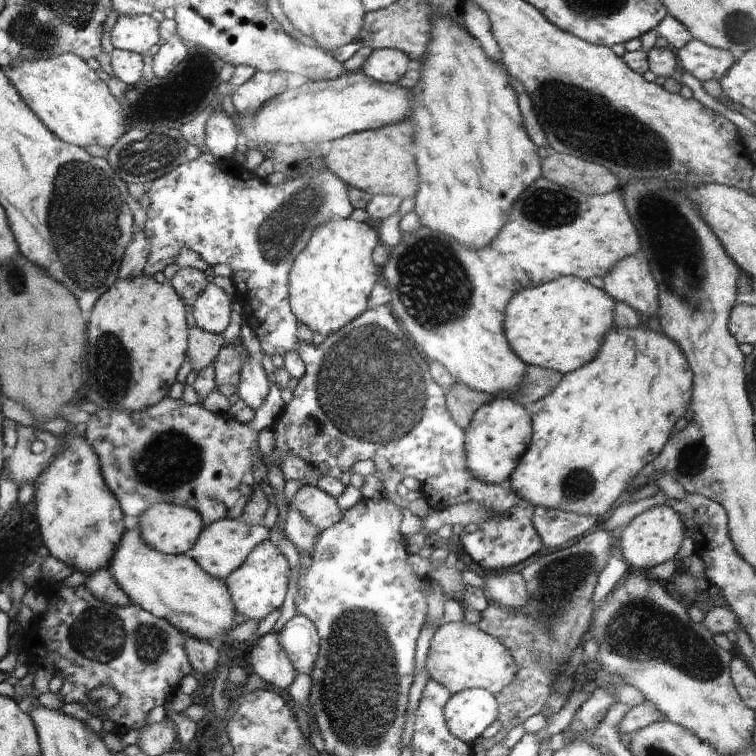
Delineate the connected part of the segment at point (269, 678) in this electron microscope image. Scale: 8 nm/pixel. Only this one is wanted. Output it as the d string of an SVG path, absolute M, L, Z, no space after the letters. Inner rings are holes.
M267 633L260 637L250 652L250 671L268 684L280 690L287 690L298 672L278 642L277 633Z

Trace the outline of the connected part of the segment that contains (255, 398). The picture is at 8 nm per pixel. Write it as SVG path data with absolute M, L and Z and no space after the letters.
M245 353L240 369L240 384L237 388L239 398L246 402L252 410L256 410L268 396L269 388L270 382L259 357Z

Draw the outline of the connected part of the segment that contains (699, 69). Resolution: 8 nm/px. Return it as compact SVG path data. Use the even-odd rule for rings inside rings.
M694 38L675 50L675 56L684 72L690 72L701 83L711 79L722 80L737 59L729 50L711 47Z

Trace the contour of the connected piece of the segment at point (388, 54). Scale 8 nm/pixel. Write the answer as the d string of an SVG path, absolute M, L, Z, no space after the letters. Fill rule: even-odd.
M376 49L361 67L363 73L383 83L396 84L408 74L412 61L398 49Z

